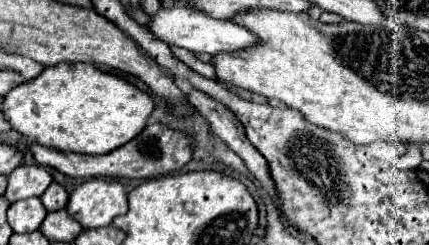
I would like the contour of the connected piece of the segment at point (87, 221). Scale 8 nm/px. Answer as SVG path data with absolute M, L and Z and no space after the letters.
M93 178L75 188L69 198L67 212L83 228L109 226L115 216L127 212L125 186L119 180Z

